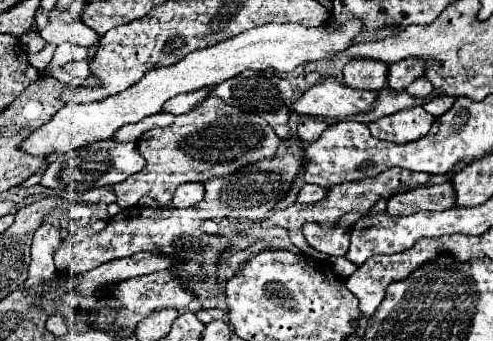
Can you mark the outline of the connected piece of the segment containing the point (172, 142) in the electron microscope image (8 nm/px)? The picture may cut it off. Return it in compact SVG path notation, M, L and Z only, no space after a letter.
M208 97L192 111L178 115L170 127L150 129L138 139L138 151L146 159L146 167L140 173L130 175L126 181L112 185L118 197L116 203L126 209L148 195L162 207L172 205L172 195L178 185L188 181L206 183L214 177L228 177L246 165L274 157L278 145L280 137L266 121L242 121L238 113L232 113L232 107L224 105L216 97Z

